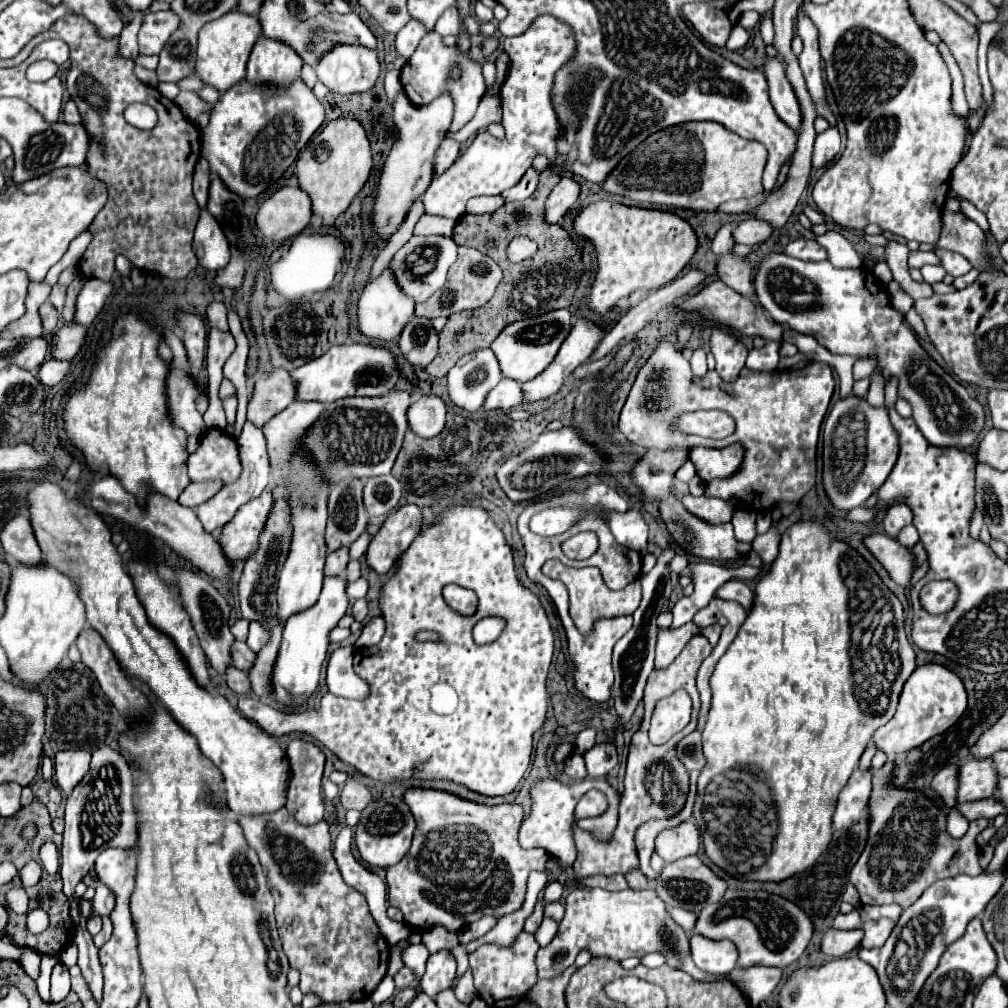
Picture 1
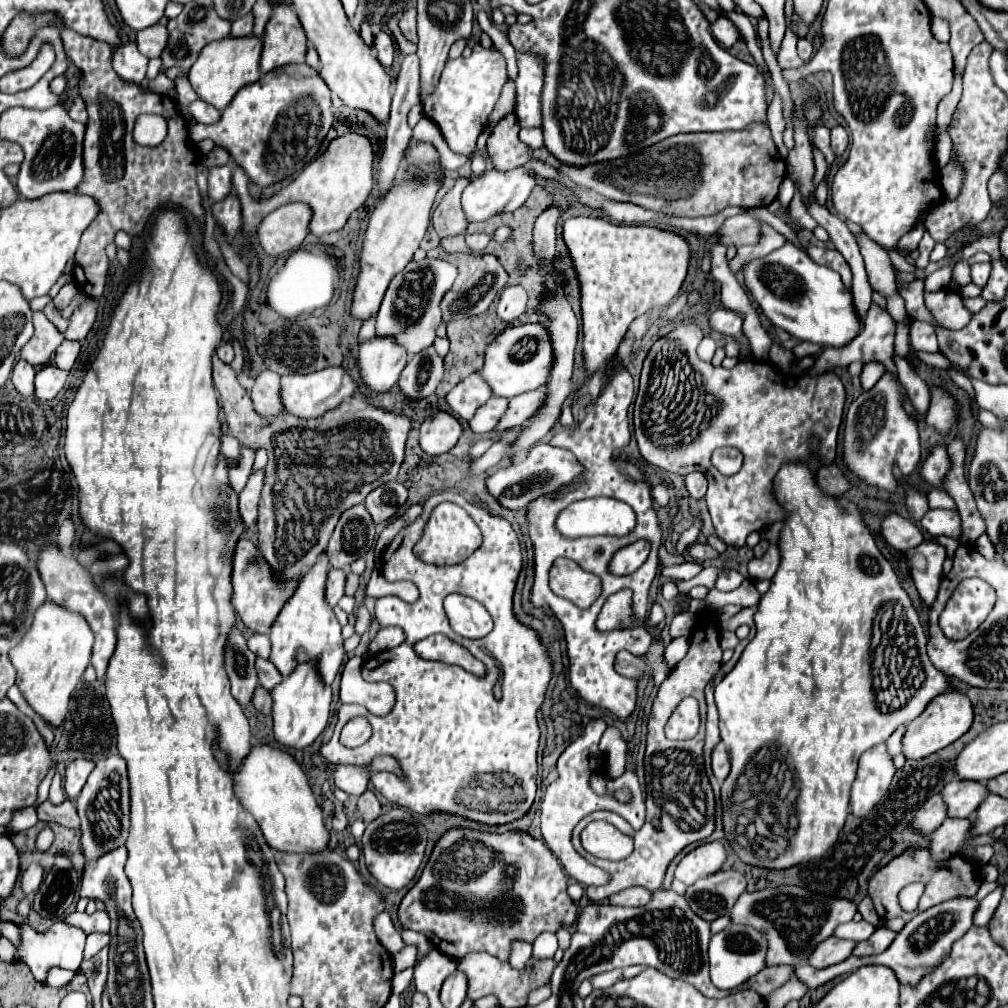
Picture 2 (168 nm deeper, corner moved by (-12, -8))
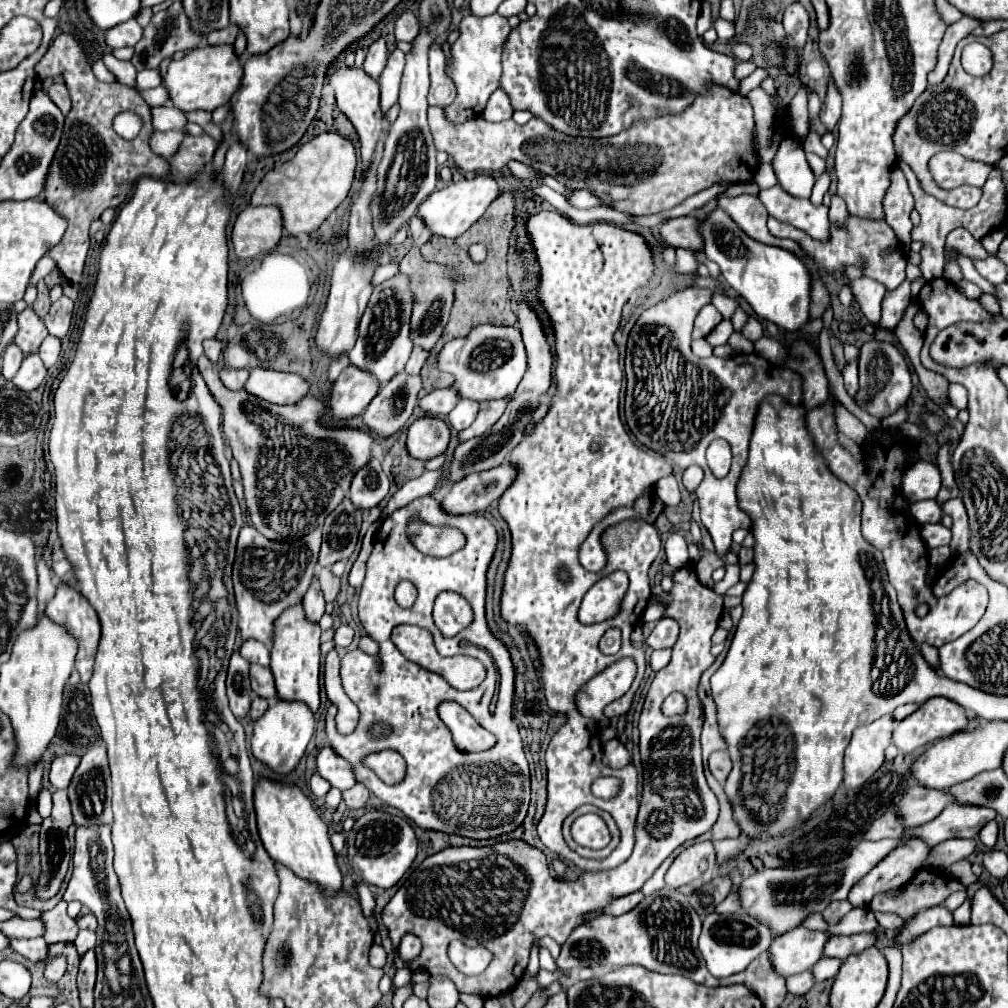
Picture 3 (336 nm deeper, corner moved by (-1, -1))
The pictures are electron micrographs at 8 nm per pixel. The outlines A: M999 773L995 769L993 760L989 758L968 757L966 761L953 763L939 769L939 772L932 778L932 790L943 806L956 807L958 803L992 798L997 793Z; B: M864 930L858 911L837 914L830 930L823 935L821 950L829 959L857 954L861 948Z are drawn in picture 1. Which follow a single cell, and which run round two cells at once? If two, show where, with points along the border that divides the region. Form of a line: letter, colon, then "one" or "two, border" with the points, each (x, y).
A: two, border (959, 763), (958, 783), (957, 803)
B: two, border (831, 927), (839, 929), (861, 928)

